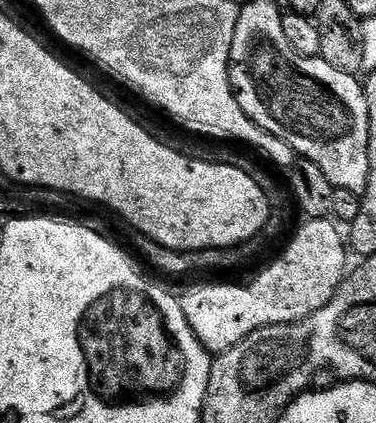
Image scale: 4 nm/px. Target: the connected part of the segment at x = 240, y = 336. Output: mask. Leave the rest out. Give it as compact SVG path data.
M307 219L290 245L251 284L202 284L181 293L184 318L211 354L232 350L258 328L291 324L320 310L336 294L347 275L348 244L333 219Z

